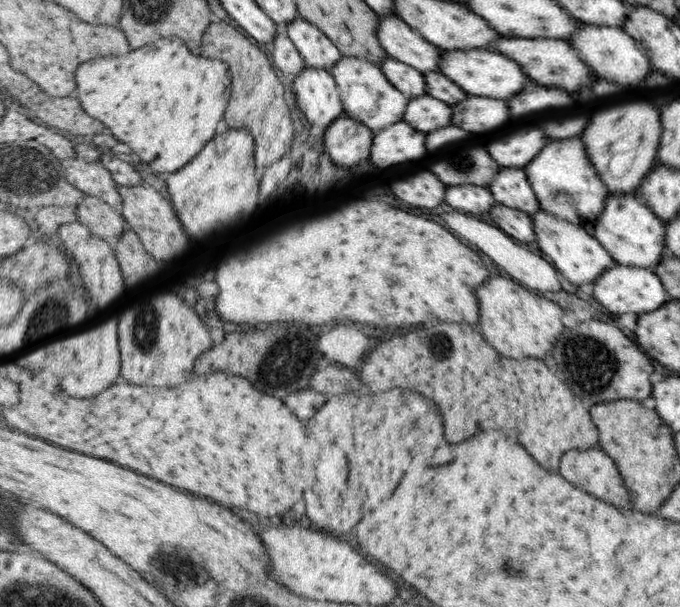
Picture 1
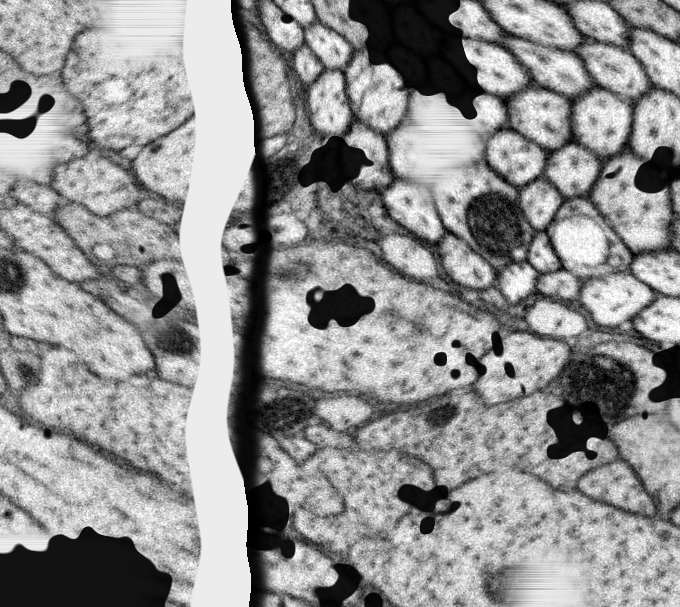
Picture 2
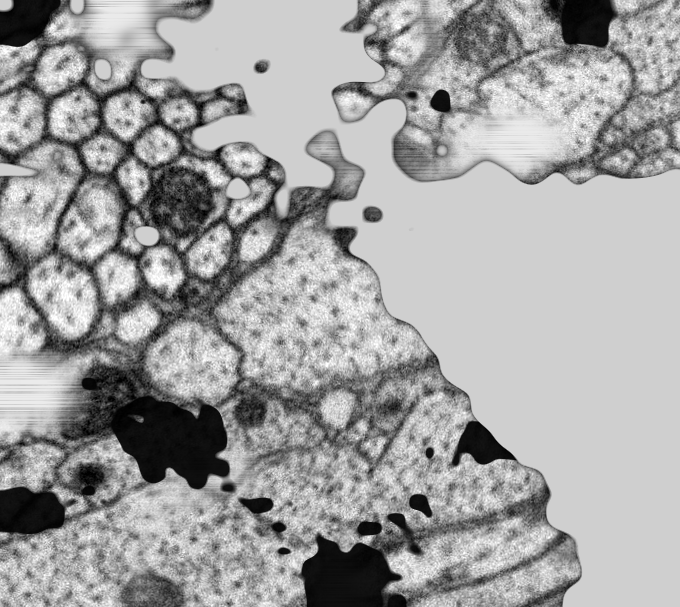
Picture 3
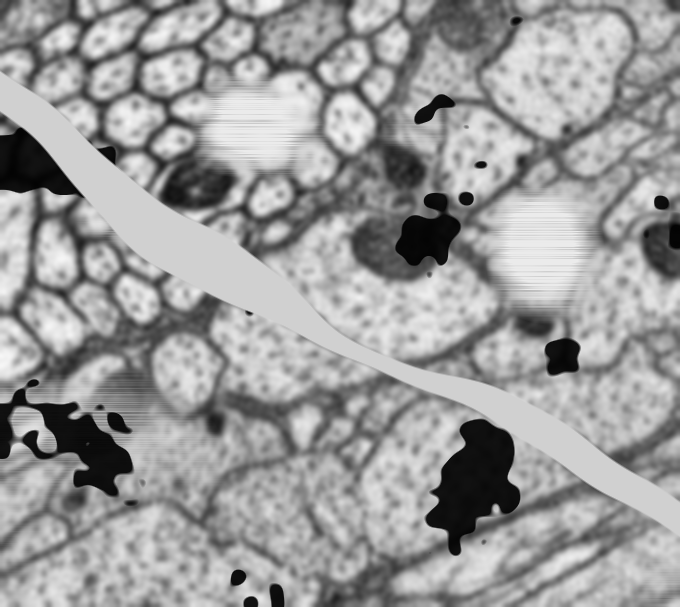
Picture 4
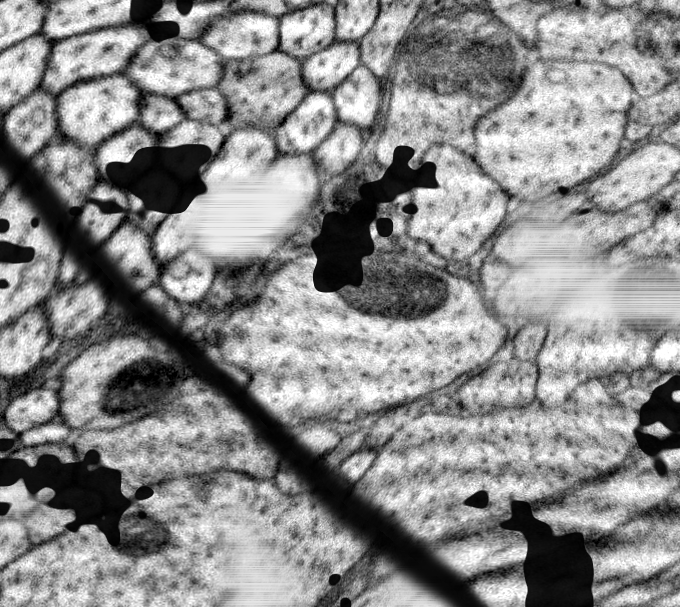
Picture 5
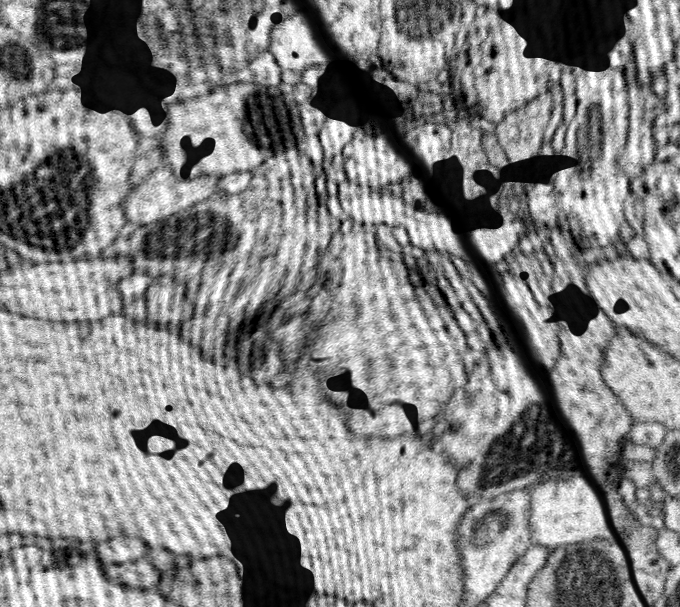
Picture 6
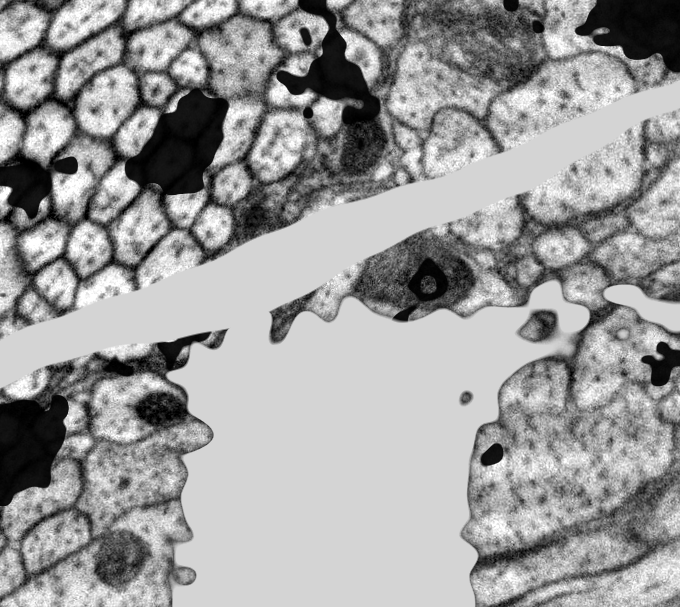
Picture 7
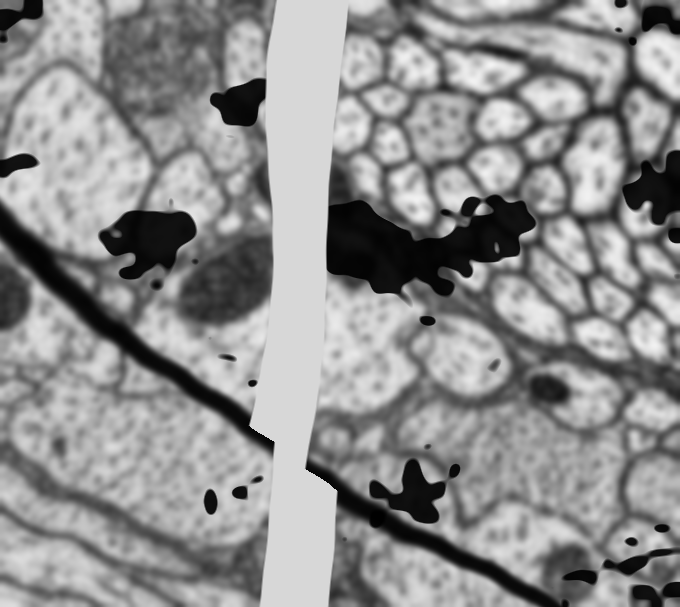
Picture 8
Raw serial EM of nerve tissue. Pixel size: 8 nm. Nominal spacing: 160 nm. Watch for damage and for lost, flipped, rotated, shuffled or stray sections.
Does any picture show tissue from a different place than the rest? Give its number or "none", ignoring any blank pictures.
6

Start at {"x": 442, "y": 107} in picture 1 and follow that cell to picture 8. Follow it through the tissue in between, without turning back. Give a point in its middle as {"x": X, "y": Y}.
{"x": 495, "y": 167}

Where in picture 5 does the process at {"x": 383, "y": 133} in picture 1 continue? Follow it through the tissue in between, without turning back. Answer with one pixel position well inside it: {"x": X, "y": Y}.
{"x": 179, "y": 231}

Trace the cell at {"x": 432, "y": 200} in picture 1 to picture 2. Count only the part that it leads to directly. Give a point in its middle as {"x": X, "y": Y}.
{"x": 466, "y": 269}

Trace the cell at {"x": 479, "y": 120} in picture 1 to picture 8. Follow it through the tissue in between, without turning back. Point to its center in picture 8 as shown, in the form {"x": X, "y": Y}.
{"x": 542, "y": 190}

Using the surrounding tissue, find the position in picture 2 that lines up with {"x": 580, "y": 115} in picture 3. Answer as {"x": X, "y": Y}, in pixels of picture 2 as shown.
{"x": 107, "y": 101}

